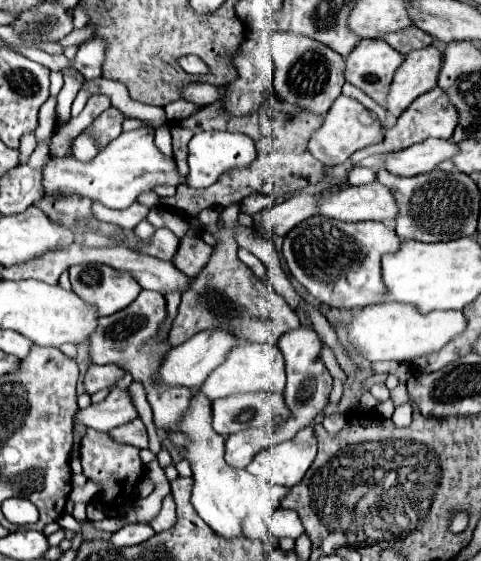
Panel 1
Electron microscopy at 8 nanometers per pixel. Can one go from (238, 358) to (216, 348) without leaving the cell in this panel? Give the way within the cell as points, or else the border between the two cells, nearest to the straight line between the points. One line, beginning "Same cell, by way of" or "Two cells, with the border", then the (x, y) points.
Two cells, with the border (199, 389), (206, 381), (206, 378), (219, 365), (222, 365), (223, 361), (226, 361), (231, 349), (244, 342)

